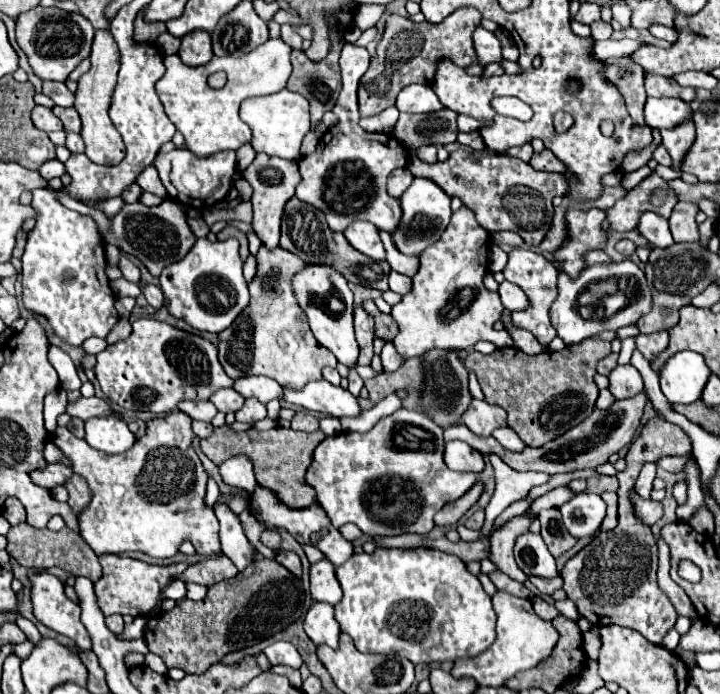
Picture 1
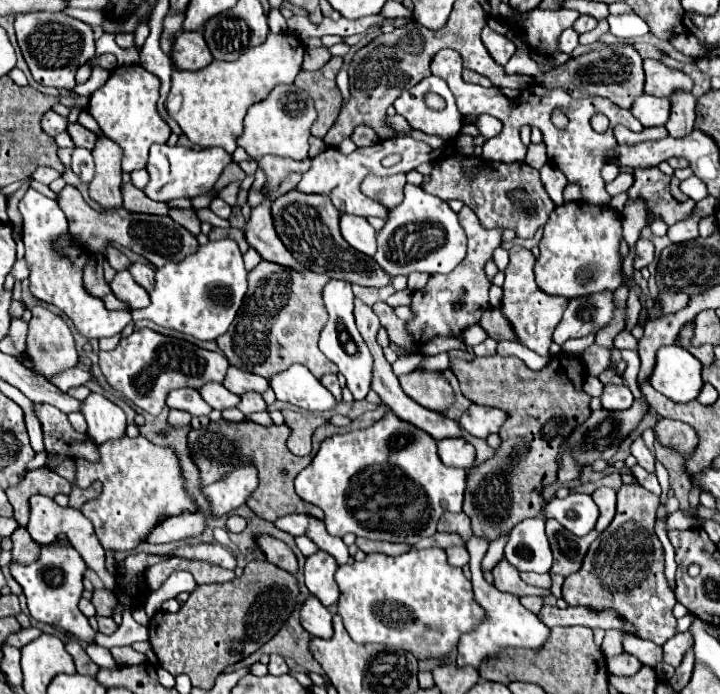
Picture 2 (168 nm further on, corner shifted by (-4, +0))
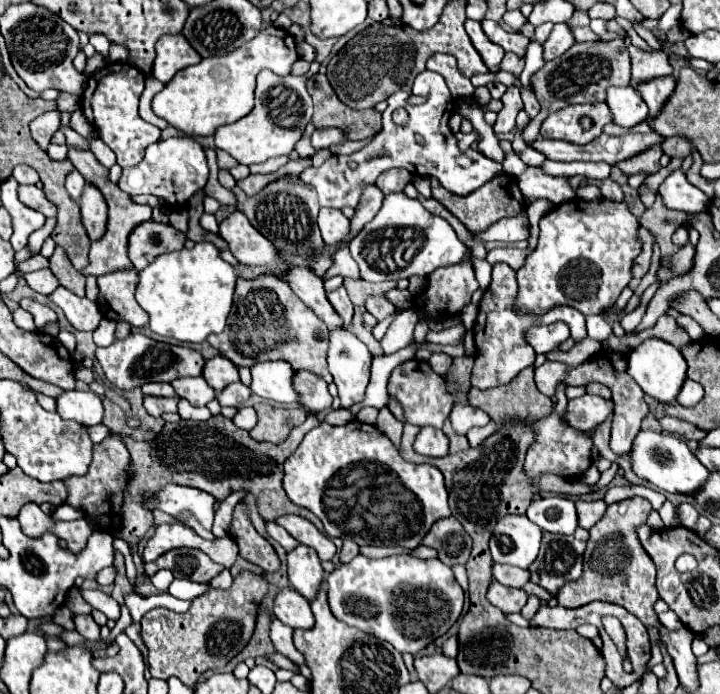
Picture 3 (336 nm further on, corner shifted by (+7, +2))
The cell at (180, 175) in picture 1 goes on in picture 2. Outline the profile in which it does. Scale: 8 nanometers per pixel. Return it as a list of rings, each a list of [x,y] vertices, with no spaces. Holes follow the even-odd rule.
[[[153,145],[149,149],[149,163],[147,173],[149,181],[143,187],[143,193],[153,201],[171,201],[171,199],[193,199],[201,193],[213,189],[215,181],[219,179],[225,165],[231,163],[231,157],[221,147],[211,149],[191,149],[191,147],[169,147],[169,145]]]

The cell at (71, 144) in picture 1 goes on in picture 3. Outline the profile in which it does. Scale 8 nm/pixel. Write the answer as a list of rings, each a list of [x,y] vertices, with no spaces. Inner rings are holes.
[[[74,169],[74,173],[68,173],[68,179],[66,179],[66,191],[70,193],[70,197],[74,201],[80,199],[82,195],[82,187],[84,187],[84,177]]]

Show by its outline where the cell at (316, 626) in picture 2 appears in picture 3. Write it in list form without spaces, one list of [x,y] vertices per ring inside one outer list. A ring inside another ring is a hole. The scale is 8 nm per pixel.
[[[292,587],[282,589],[274,599],[274,615],[292,629],[310,629],[314,625],[310,603]]]

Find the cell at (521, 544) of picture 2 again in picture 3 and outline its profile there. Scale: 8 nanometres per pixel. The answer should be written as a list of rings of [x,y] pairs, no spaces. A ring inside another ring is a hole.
[[[526,515],[502,517],[490,539],[490,553],[494,563],[528,569],[538,557],[540,537],[542,529],[528,521]]]

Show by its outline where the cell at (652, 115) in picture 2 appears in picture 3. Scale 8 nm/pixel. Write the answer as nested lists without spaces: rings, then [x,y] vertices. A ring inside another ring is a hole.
[[[632,87],[608,89],[606,103],[612,109],[614,123],[620,127],[634,127],[648,117],[648,105],[644,105],[644,99]]]

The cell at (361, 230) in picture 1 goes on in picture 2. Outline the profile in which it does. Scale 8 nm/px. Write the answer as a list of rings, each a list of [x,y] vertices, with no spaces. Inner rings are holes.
[[[341,213],[339,229],[343,239],[363,255],[375,255],[375,229],[369,225],[367,219],[357,215]]]

